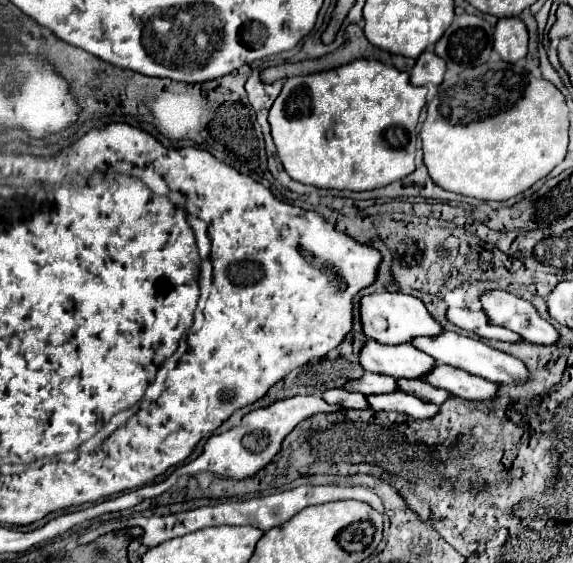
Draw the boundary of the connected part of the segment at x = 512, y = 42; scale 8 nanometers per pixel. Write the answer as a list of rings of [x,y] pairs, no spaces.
[[[501,18],[495,26],[493,48],[505,60],[515,64],[527,54],[527,28],[519,18]]]

